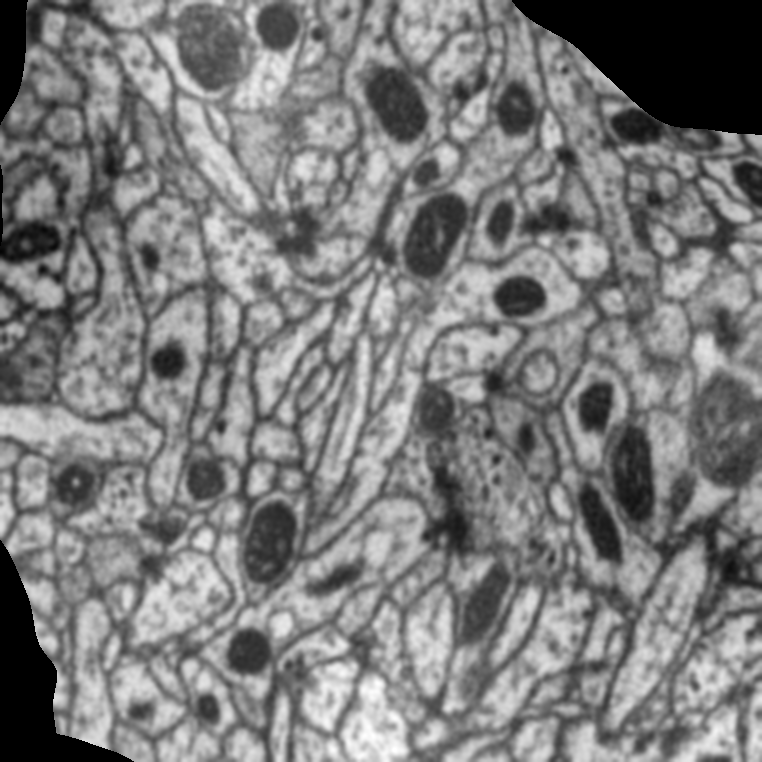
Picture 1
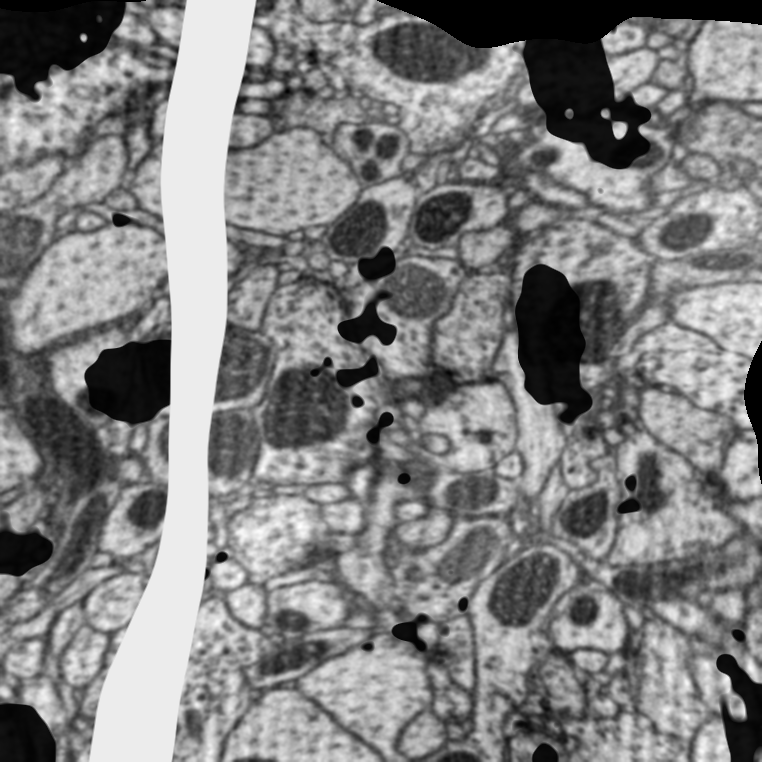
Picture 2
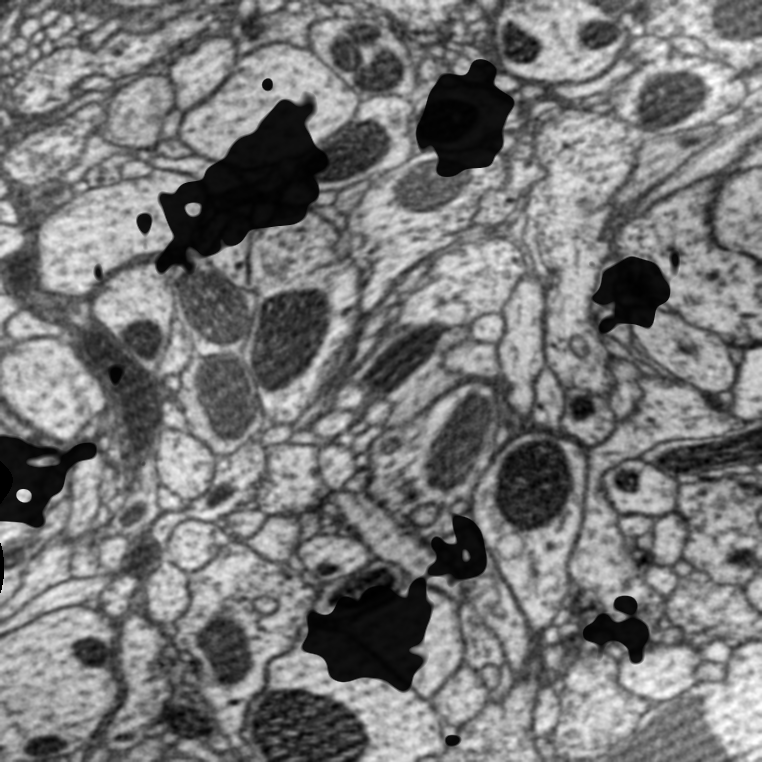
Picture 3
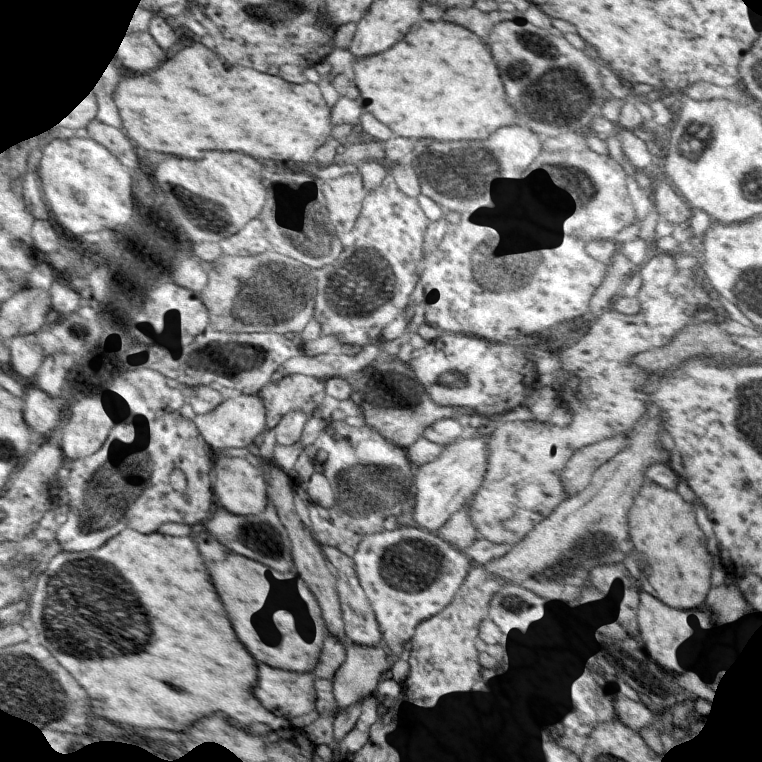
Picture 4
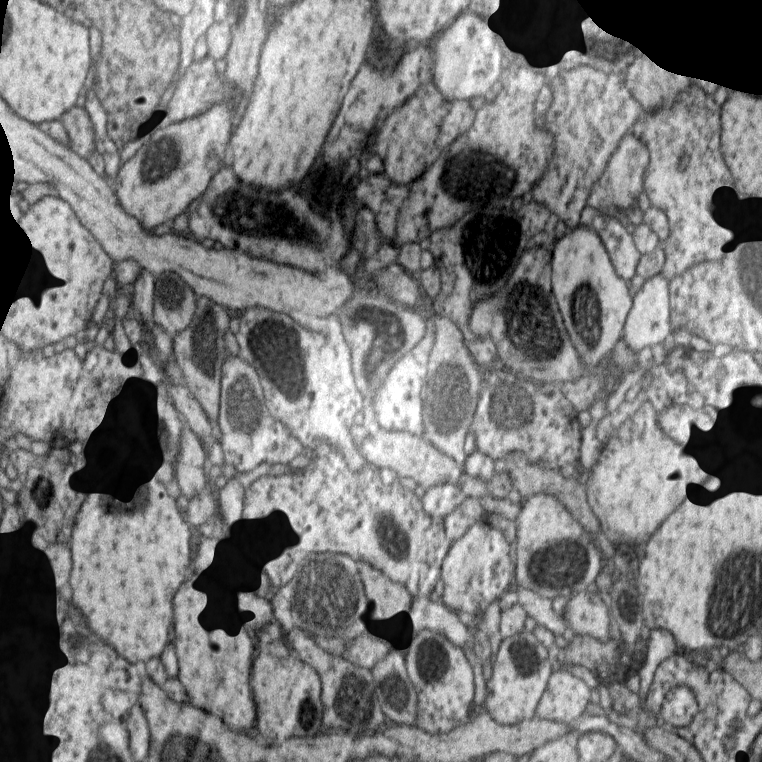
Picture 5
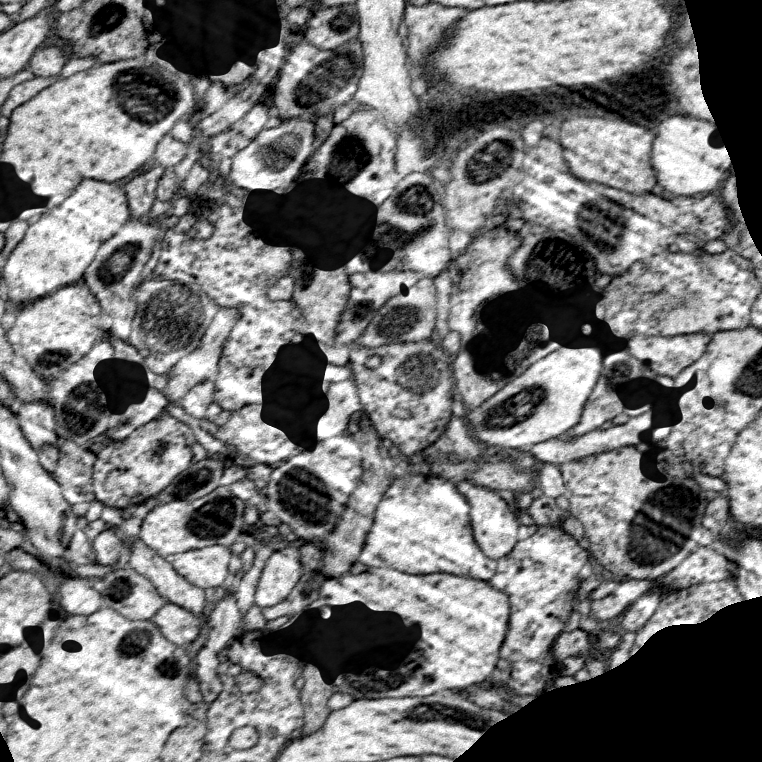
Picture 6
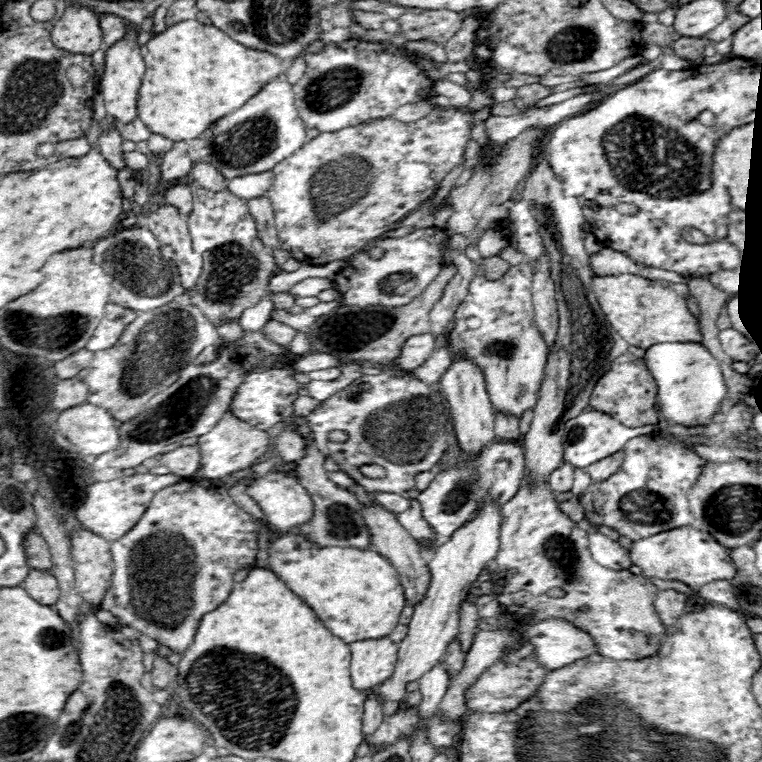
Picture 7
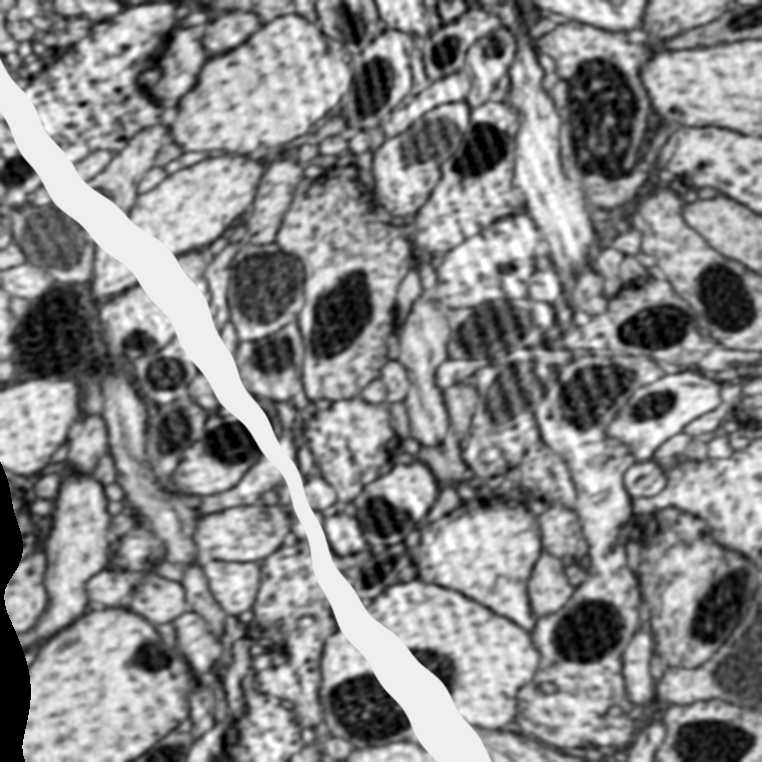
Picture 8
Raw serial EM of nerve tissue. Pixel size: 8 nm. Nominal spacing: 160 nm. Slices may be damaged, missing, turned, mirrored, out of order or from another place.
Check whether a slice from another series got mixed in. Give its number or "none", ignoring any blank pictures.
1

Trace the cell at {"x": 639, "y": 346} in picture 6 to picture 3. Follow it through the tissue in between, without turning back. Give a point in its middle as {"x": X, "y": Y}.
{"x": 725, "y": 537}

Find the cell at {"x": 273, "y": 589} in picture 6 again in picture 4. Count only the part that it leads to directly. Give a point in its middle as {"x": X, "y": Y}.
{"x": 241, "y": 421}

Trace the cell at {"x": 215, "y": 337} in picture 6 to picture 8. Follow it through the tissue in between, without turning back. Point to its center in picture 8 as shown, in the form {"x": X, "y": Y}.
{"x": 277, "y": 369}

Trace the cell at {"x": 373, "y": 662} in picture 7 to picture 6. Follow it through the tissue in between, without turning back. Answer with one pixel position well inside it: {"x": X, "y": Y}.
{"x": 495, "y": 526}

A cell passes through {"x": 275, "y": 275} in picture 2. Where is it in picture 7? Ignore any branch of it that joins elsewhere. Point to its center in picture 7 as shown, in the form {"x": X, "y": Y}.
{"x": 171, "y": 228}

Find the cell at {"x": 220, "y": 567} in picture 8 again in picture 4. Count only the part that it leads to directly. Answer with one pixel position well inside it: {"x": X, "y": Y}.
{"x": 91, "y": 422}

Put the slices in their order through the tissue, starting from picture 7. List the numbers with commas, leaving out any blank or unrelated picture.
7, 4, 3, 2, 8, 5, 6

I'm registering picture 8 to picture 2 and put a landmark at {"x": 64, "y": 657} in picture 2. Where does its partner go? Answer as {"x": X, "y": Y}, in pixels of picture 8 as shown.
{"x": 204, "y": 596}

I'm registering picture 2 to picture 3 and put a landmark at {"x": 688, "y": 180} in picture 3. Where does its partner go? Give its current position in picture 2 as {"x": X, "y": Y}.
{"x": 695, "y": 297}

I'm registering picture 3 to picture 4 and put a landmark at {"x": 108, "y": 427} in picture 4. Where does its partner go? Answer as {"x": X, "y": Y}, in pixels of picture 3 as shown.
{"x": 179, "y": 586}

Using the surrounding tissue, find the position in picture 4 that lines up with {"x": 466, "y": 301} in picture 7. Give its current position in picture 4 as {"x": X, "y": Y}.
{"x": 494, "y": 432}

